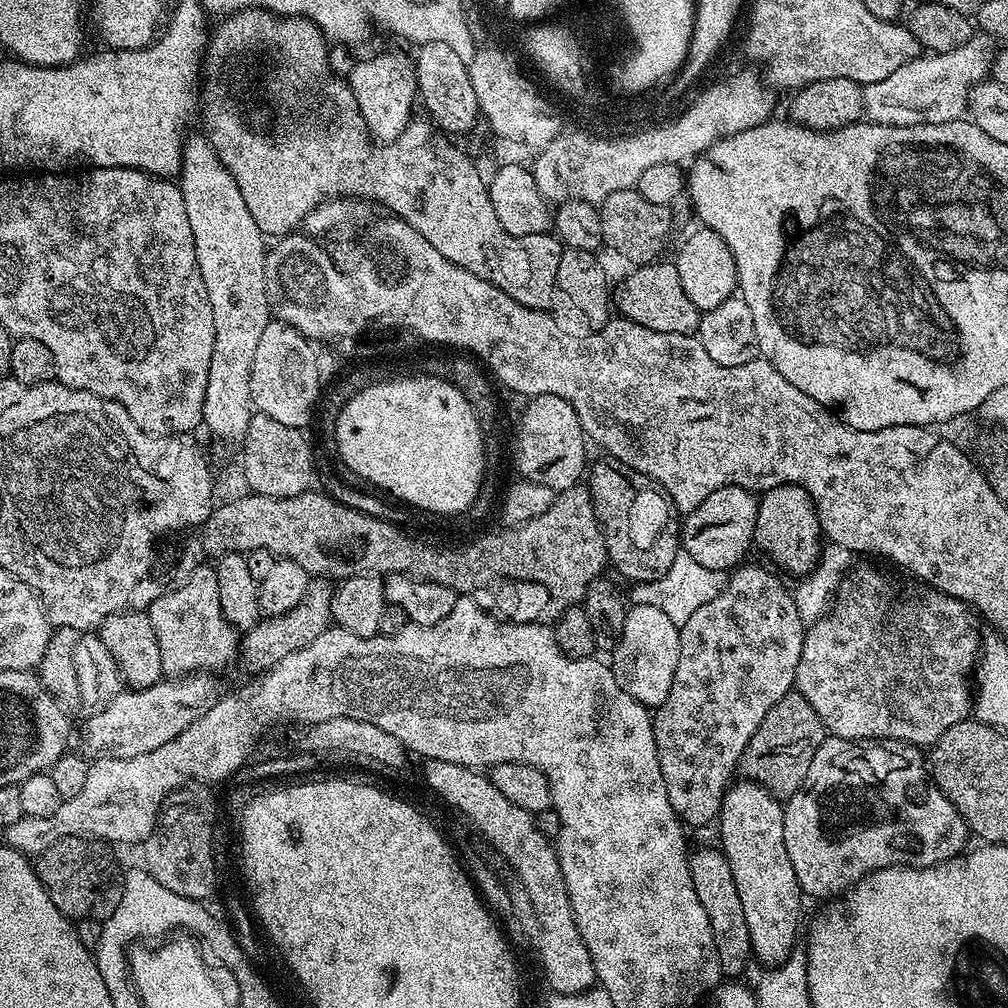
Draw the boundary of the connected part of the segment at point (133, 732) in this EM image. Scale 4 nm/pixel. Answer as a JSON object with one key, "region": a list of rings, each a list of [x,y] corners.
{"region":[[[190,672],[179,678],[162,678],[154,686],[135,690],[121,690],[109,704],[93,716],[87,717],[84,724],[83,755],[88,758],[138,758],[138,754],[150,754],[150,750],[158,750],[158,746],[166,746],[170,738],[176,738],[194,722],[215,706],[222,695],[222,689],[216,685],[216,678],[207,672]]]}

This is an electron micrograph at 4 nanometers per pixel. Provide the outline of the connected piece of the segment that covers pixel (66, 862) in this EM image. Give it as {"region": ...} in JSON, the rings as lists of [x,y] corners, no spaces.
{"region":[[[88,836],[60,838],[37,857],[34,867],[54,906],[68,919],[103,923],[118,908],[124,889],[124,870],[105,841]]]}

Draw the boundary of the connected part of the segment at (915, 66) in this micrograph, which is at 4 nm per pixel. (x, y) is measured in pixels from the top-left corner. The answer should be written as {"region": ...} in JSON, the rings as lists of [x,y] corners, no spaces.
{"region":[[[973,34],[958,50],[921,54],[882,82],[863,85],[864,115],[873,124],[914,126],[941,124],[961,119],[968,110],[968,95],[974,84],[989,75],[998,44],[991,36]]]}

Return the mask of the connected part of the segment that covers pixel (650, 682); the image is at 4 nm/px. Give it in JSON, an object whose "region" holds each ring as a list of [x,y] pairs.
{"region":[[[632,604],[624,613],[624,625],[620,638],[611,649],[610,667],[616,681],[649,710],[655,710],[670,698],[670,686],[674,686],[674,670],[678,670],[678,646],[680,629],[658,606]]]}

